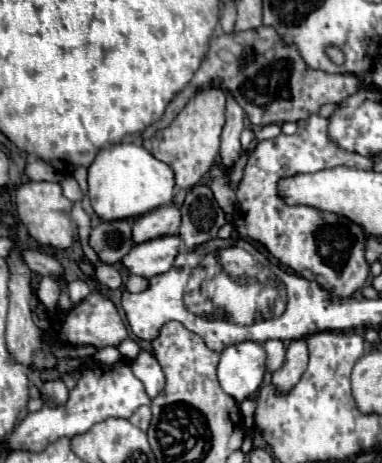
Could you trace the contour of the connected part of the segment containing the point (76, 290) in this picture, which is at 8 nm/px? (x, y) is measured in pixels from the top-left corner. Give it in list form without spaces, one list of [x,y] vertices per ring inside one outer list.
[[[73,281],[69,283],[69,295],[71,295],[71,303],[79,304],[91,293],[91,287],[87,281]]]

